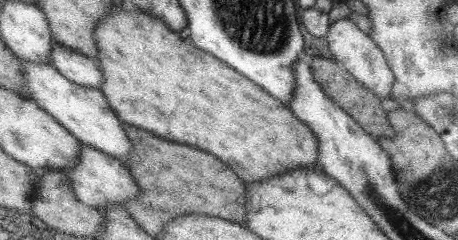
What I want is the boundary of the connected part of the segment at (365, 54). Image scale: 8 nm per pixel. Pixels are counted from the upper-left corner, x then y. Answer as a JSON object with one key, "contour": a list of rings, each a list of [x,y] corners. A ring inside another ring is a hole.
{"contour":[[[344,18],[335,21],[324,39],[333,54],[333,60],[347,70],[370,92],[373,92],[379,99],[392,99],[392,84],[396,80],[394,73],[387,63],[384,52],[381,51],[373,40],[362,32],[351,19]]]}

